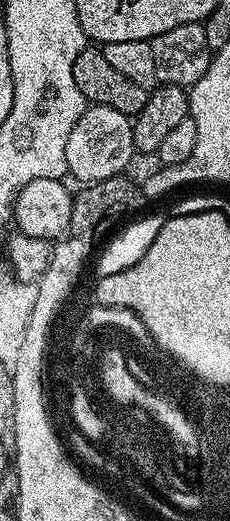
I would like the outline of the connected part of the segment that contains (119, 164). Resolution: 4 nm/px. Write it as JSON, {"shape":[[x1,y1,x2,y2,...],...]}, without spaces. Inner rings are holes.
{"shape":[[95,105,85,109,74,129,70,129,70,137,66,137,68,175,76,178,77,184,87,185,125,174,132,163,132,155,137,154,132,126,129,115,118,113,118,109]]}

